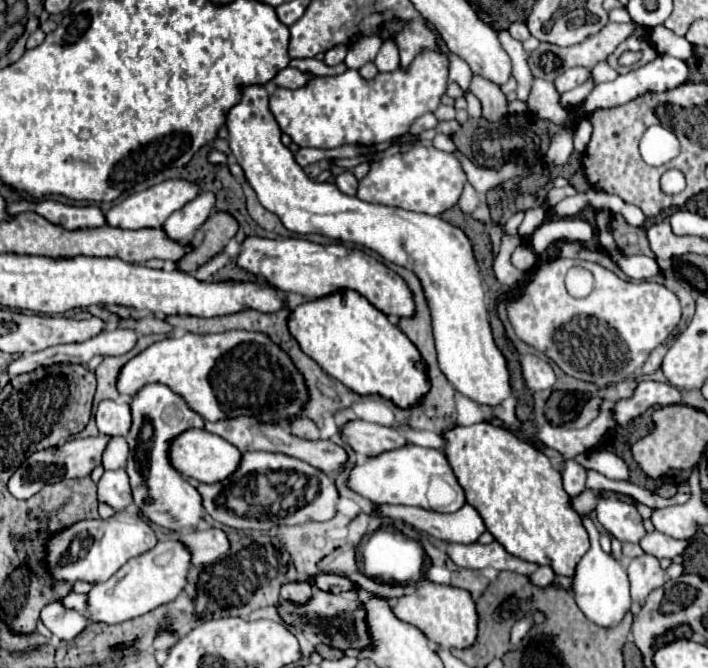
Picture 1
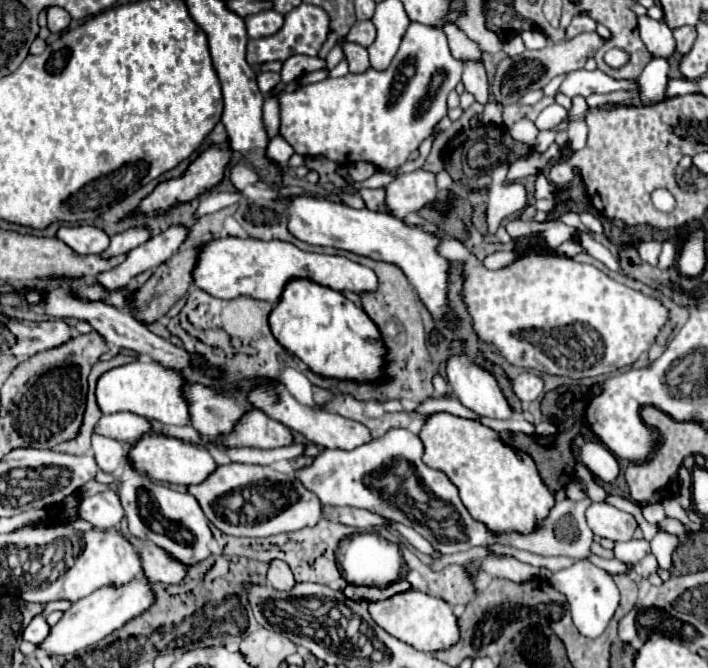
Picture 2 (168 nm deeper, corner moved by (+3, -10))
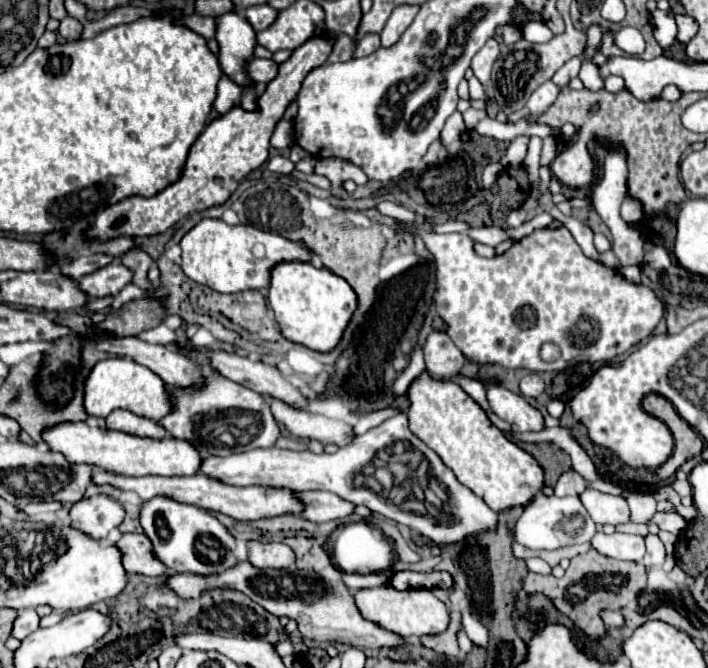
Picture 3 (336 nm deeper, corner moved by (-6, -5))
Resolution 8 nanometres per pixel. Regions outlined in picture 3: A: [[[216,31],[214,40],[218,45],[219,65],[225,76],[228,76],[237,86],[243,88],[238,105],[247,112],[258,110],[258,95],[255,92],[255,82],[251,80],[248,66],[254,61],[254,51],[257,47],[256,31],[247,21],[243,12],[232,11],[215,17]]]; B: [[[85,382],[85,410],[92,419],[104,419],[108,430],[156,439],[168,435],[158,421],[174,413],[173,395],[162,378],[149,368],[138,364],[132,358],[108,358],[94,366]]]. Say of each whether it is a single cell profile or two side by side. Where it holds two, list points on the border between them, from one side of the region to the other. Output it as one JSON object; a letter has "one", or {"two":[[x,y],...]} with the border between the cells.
{"A":"one","B":{"two":[[104,419],[113,409],[123,408],[157,421]]}}

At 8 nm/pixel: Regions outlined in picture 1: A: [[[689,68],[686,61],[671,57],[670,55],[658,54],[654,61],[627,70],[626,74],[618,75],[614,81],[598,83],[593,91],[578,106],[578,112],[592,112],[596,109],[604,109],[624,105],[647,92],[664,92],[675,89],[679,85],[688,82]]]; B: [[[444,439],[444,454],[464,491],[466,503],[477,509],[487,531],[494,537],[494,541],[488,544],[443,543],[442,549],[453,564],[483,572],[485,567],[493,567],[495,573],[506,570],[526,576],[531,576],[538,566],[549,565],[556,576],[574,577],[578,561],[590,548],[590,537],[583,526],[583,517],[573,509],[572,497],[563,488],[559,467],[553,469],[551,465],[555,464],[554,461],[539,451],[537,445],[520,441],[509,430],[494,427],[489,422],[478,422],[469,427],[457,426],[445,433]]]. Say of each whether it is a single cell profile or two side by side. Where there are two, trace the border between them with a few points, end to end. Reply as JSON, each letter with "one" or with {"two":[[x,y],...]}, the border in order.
{"A":"one","B":{"two":[[494,540],[508,552],[524,560],[534,562],[537,566]]}}

